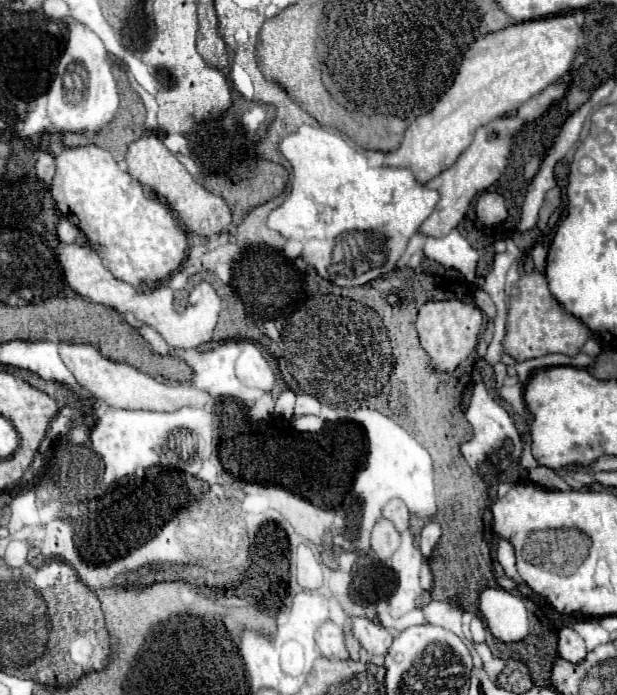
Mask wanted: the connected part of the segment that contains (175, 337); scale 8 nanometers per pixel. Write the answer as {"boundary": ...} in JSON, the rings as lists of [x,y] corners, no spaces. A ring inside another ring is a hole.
{"boundary":[[[58,238],[52,240],[58,246],[58,256],[62,260],[62,268],[66,274],[68,284],[86,300],[96,302],[96,304],[104,304],[114,308],[120,314],[130,314],[140,322],[146,322],[150,326],[154,326],[164,340],[170,346],[176,348],[196,348],[200,344],[206,344],[212,340],[212,332],[218,324],[220,318],[220,310],[222,310],[222,302],[218,298],[218,294],[214,292],[214,288],[208,282],[200,282],[200,294],[190,294],[190,302],[186,306],[186,310],[182,314],[178,314],[172,308],[170,302],[170,294],[168,288],[164,284],[158,284],[154,288],[148,290],[138,290],[132,284],[126,284],[118,278],[114,278],[100,262],[98,254],[90,248],[90,246],[78,246],[78,244],[64,244]]]}

